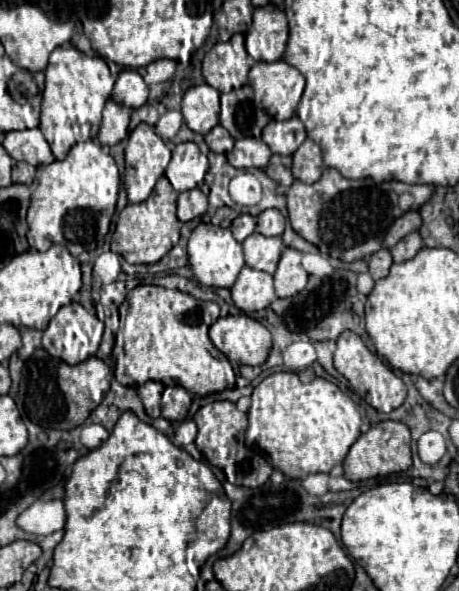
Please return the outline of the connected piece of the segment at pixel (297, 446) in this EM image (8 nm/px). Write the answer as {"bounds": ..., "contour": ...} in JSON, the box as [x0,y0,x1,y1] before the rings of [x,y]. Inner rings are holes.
{"bounds":[246,371,362,479],"contour":[[[282,371],[268,375],[252,393],[252,405],[248,409],[248,429],[246,445],[258,445],[268,453],[270,465],[292,479],[304,479],[310,473],[330,473],[330,469],[344,461],[352,443],[360,437],[362,417],[356,403],[342,393],[334,383],[314,377],[312,381],[300,381],[298,373]]]}

